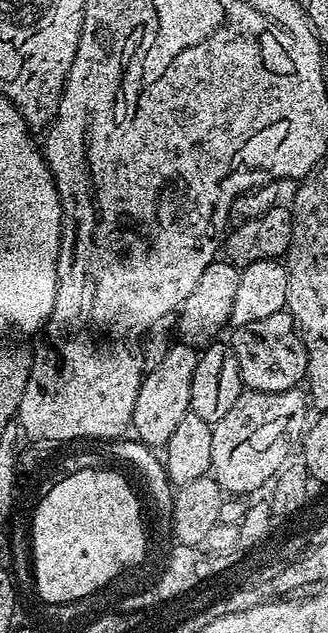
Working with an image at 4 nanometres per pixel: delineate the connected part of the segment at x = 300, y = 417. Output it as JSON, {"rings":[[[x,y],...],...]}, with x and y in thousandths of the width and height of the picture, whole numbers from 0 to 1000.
{"rings":[[[915,613],[872,619],[747,615],[726,626],[726,632],[713,632],[713,645],[701,645],[701,651],[689,651],[689,657],[677,657],[677,664],[655,668],[646,682],[646,700],[652,701],[646,742],[686,776],[707,780],[765,782],[768,774],[811,766],[832,754],[829,761],[869,741],[872,731],[881,728],[881,725],[875,727],[878,716],[899,705],[905,709],[909,700],[930,684],[933,668],[942,665],[939,641],[945,643],[945,635],[930,618],[927,622],[921,618],[924,615]]]}

